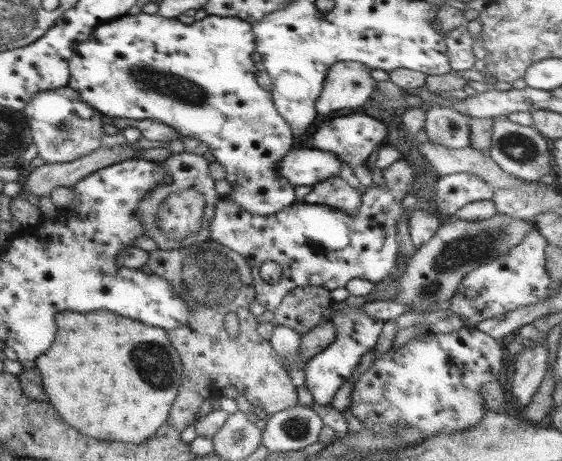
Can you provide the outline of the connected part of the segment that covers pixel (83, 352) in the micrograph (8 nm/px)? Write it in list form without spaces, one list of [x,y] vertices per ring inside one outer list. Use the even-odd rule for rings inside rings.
[[[96,311],[96,313],[56,313],[56,335],[54,335],[54,341],[52,345],[46,349],[46,353],[42,353],[40,357],[36,357],[35,369],[38,371],[41,377],[43,390],[49,397],[49,402],[52,407],[55,408],[56,413],[68,424],[72,429],[80,432],[81,434],[94,437],[96,439],[106,440],[118,440],[124,443],[140,444],[147,440],[157,429],[167,420],[167,415],[170,411],[170,406],[176,398],[178,388],[180,387],[180,378],[182,378],[182,367],[176,354],[176,351],[170,345],[170,341],[167,338],[167,332],[165,329],[157,327],[150,327],[150,325],[144,325],[139,321],[130,321],[126,317],[120,317],[120,315],[112,315],[108,311]]]

